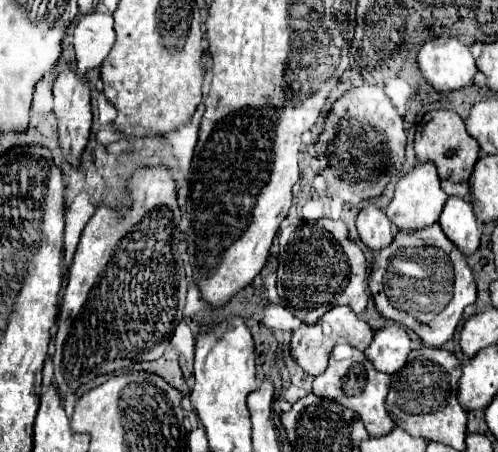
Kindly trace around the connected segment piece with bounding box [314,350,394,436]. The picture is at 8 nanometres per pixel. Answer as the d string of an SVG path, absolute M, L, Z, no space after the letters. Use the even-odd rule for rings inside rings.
M354 350L352 356L346 360L332 358L326 372L314 378L314 394L318 394L320 398L330 398L356 412L362 418L370 436L384 436L394 428L394 422L386 410L388 390L390 390L390 376L376 372L372 362L368 362L368 358L364 358L364 354L358 350Z

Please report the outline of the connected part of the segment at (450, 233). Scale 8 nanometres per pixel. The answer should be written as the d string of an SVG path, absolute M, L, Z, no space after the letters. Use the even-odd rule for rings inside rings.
M450 196L440 214L440 226L462 254L470 256L478 250L482 232L478 228L470 202L458 196Z

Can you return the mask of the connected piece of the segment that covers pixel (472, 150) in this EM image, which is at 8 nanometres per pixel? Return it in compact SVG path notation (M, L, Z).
M432 110L424 116L420 128L416 130L414 150L420 162L432 162L438 170L438 176L452 182L466 182L478 160L478 142L466 134L462 118L450 110Z

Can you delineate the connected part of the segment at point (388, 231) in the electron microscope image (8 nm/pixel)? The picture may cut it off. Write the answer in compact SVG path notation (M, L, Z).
M368 202L356 218L358 236L364 242L364 246L368 246L372 252L378 252L378 250L390 246L390 242L394 238L392 228L394 226L392 226L392 222L388 222L388 216L384 214L384 210L374 206L372 202Z

